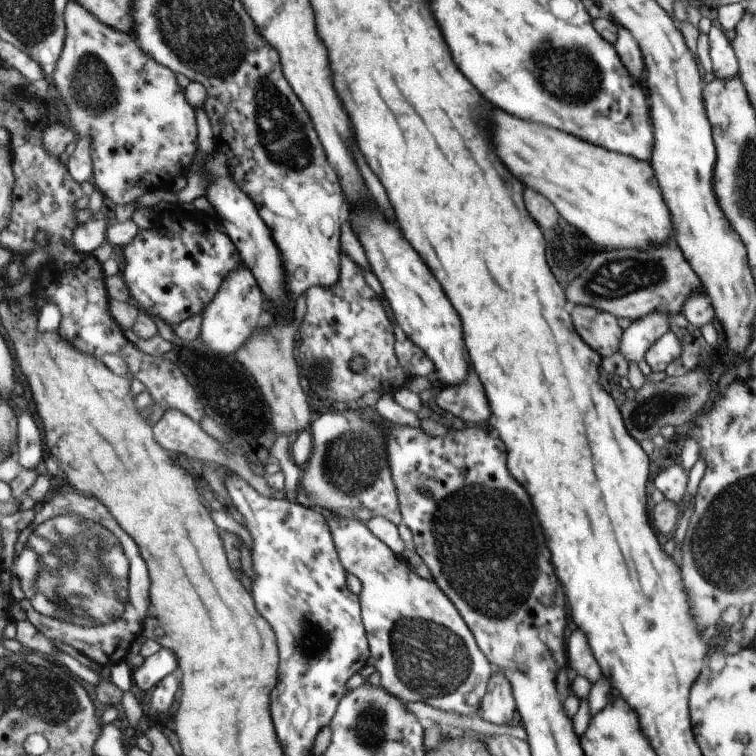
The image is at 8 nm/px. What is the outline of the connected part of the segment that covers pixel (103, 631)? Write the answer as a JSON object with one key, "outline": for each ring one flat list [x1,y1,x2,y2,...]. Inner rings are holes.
{"outline":[[59,492,53,494,53,497,49,502,46,502,41,510,36,514,32,523,22,529,14,544,14,558,12,566,10,567,11,574,13,575,10,582,10,594,14,597,23,611,26,612,27,619,31,621,35,626,43,633,47,638,51,640,59,640,69,646,72,646,79,653,82,653,88,657,91,661,99,663,101,666,114,667,119,663,125,663,127,660,127,654,133,646,133,642,139,638,139,635,143,633,143,626,149,616,149,606,151,606,151,596,149,596,149,588,151,588,151,578,149,578,149,570,147,570,147,564,139,552,139,546,137,542,119,526,119,522,113,518,113,514,107,510,107,506,103,506,97,498,91,498,91,496,85,496,85,494,79,494,79,492],[99,524,103,524,105,528,109,528,119,540,121,544,125,546,125,554,127,558,131,560,131,588,129,588,129,570,128,561,123,555,122,548,118,540]]}

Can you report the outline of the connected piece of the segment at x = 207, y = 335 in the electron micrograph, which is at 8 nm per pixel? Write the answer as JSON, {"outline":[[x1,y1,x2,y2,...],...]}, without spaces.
{"outline":[[237,266,218,287,213,300,203,309,198,338,213,354,233,354,250,338,261,314,261,292,247,268]]}

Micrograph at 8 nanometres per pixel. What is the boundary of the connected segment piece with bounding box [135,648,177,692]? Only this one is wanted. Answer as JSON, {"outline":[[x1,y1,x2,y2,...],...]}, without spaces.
{"outline":[[160,648,155,654,148,656,143,664,135,669,135,682,145,692,153,691,155,685,167,674,171,674,177,668,175,656]]}

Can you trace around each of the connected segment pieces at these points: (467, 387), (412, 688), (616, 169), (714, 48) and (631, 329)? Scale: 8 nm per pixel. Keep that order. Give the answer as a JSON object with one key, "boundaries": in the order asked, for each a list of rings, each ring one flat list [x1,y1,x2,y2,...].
{"boundaries":[[[473,370,471,378,467,378,463,386,449,386,449,390,440,390,434,401,441,410,451,412,455,418,461,418,463,422,481,424,489,418,487,400]],[[335,513,329,516,330,533,334,535,339,562,360,582,359,608,371,650,369,665,370,670,377,670,380,686,401,702,419,701,459,716,473,716,478,712,487,685,490,684,490,660,479,650,474,635,454,603,434,582,419,577,415,573,415,566,411,566,411,562,407,562,403,554,393,554,381,540,375,538,363,522]],[[495,110,491,122,499,158,529,188,547,194,559,206,559,216,597,246,649,250,673,236,667,206,647,162,607,152,547,126,521,122,499,110]],[[711,25,706,34,708,55,714,78,731,78,738,74,738,64,730,43,731,40,723,35,717,26]],[[651,312,651,314,641,317,637,321,631,321,630,326,623,330,623,338,619,338,618,353,627,362,637,363,641,358,644,358,645,351,667,331,669,331,669,316,667,314,659,314,659,312]]]}

